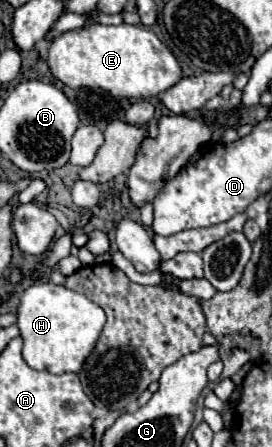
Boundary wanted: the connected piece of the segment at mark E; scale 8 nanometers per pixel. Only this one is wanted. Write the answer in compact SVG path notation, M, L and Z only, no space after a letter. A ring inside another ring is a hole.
M89 23L83 29L67 31L59 37L55 37L49 45L47 53L47 65L59 81L63 81L67 87L81 89L81 87L97 87L103 91L109 91L113 97L125 97L125 99L153 99L159 93L167 91L181 79L181 67L175 59L175 55L159 41L159 37L149 31L142 24L131 25L101 25L101 23Z

